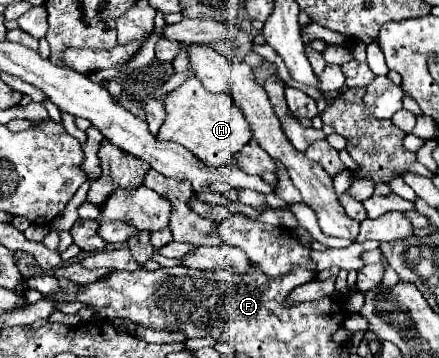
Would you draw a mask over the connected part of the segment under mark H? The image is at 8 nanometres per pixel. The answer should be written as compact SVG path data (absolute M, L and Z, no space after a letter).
M188 78L182 86L178 86L166 98L164 108L166 120L160 126L158 138L182 144L208 166L228 164L230 156L240 152L240 148L244 148L252 140L252 128L242 112L234 106L232 98L228 94L208 92L196 78Z

